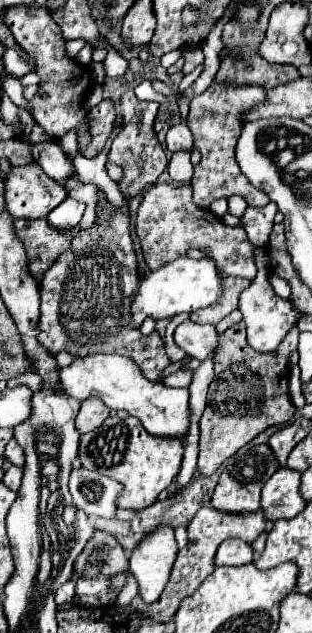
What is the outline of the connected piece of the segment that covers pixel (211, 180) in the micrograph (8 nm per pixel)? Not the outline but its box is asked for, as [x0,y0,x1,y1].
[188,82,270,208]

